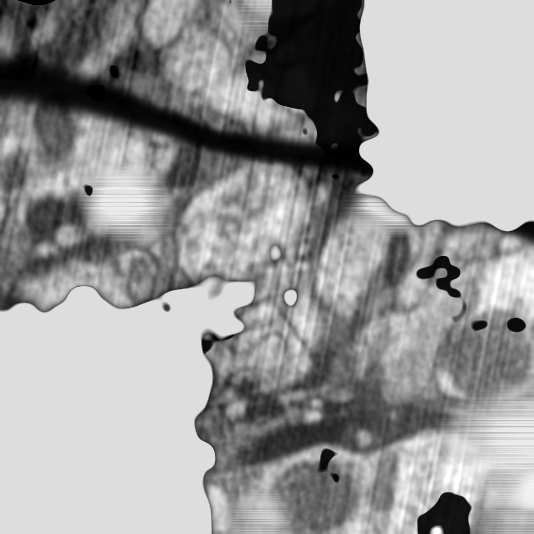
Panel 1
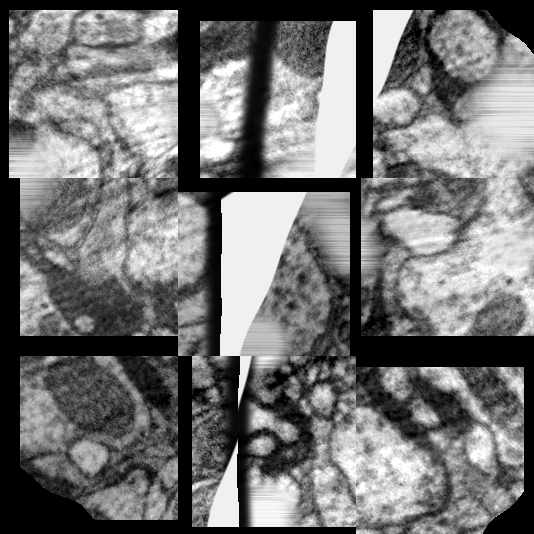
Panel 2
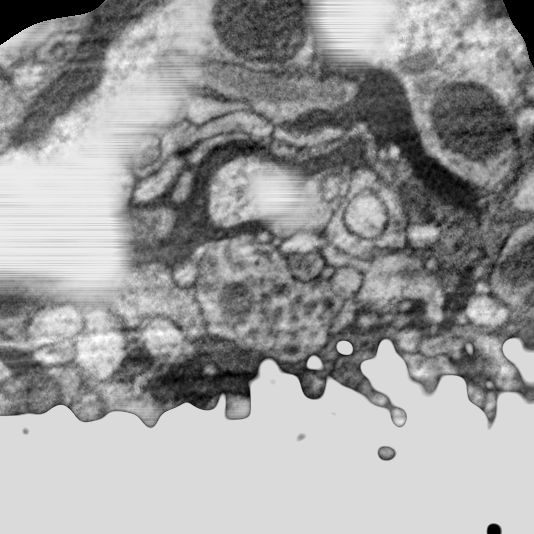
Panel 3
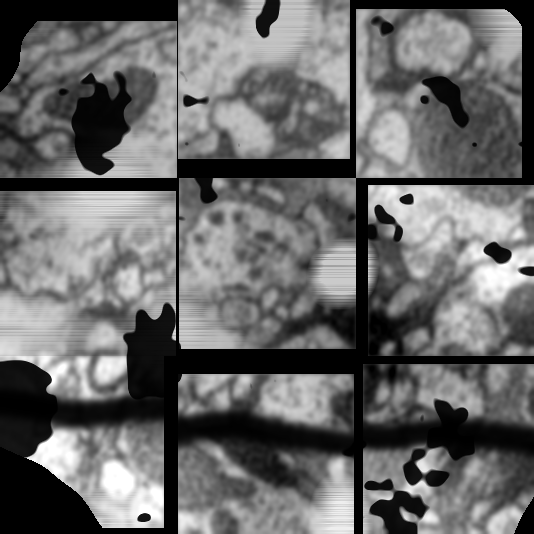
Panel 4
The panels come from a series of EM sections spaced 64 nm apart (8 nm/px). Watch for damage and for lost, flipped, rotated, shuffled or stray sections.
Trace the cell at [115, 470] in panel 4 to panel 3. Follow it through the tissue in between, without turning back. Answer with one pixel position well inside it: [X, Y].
[528, 119]

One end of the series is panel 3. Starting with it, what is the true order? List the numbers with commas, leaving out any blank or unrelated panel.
3, 1, 2, 4

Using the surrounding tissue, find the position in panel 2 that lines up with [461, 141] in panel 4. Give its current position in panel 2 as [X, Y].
[312, 34]

